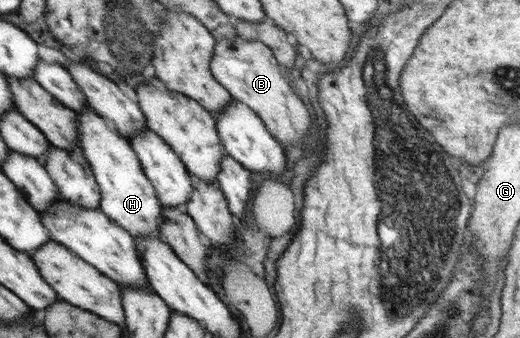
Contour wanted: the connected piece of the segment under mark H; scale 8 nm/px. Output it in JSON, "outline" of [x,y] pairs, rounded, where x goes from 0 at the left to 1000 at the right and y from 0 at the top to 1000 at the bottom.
{"outline":[[[162,317],[148,331],[148,388],[154,450],[165,467],[188,541],[194,595],[190,615],[212,651],[225,657],[258,704],[304,701],[310,672],[310,607],[302,568],[277,515],[250,417],[221,382],[221,367]]]}

